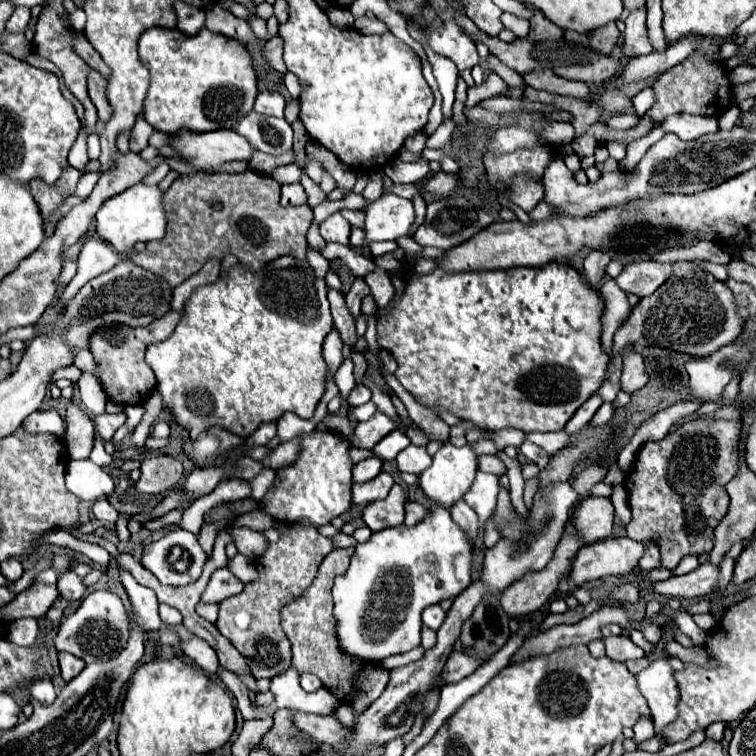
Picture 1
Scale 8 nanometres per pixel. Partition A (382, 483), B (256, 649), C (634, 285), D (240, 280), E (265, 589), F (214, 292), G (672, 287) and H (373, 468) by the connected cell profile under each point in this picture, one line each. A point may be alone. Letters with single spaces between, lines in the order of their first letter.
A
B E
C
D F
G
H

